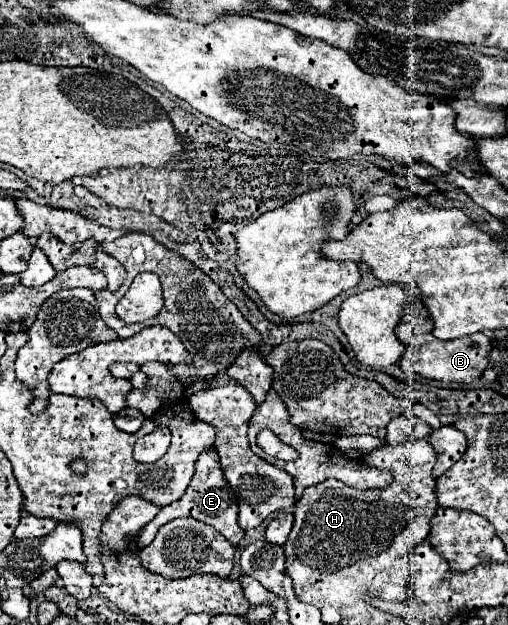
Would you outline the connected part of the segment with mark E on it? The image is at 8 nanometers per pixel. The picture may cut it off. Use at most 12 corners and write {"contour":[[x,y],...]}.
{"contour":[[216,450],[200,454],[184,498],[140,532],[142,548],[174,518],[196,518],[242,540],[238,502]]}

